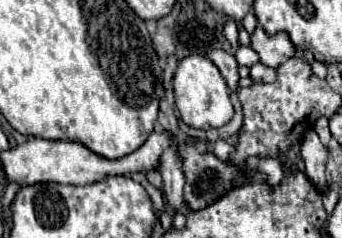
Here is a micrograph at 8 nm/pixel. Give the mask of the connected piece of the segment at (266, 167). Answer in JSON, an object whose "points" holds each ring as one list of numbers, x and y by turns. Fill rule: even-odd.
{"points":[[250,157,250,159,246,161,246,169,266,173,270,185,278,185,278,183,284,179,284,175,286,175,286,169,284,169,282,159,272,159,272,157,268,157,268,159]]}

